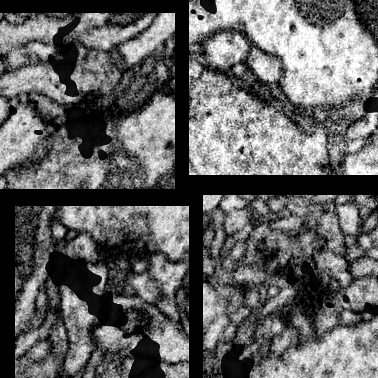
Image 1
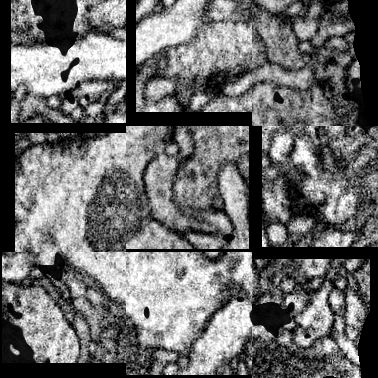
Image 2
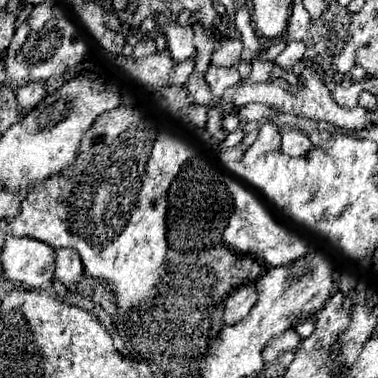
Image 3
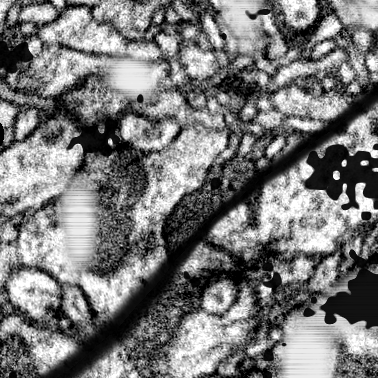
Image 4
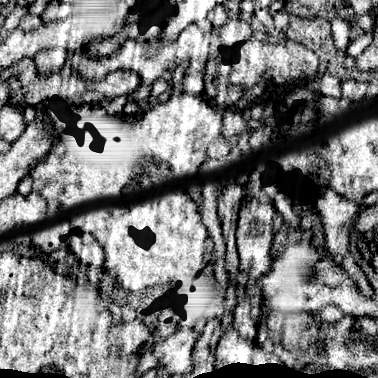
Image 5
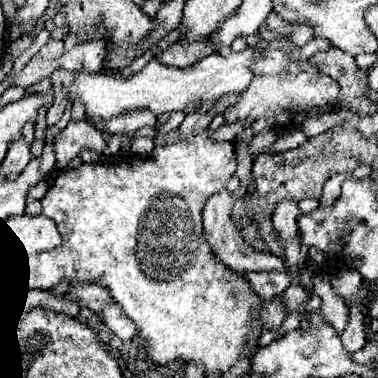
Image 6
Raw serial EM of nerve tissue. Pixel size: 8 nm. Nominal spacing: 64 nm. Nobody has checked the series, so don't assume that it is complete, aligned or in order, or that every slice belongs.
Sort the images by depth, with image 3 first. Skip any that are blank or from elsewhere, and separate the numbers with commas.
3, 4, 1, 5, 6, 2

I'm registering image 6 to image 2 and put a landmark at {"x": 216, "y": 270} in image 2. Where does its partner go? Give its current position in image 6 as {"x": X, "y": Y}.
{"x": 267, "y": 305}

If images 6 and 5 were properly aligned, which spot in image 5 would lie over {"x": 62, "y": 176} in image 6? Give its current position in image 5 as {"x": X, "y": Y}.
{"x": 52, "y": 147}

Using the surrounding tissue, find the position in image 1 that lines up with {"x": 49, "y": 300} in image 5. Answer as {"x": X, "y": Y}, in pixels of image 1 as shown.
{"x": 231, "y": 110}

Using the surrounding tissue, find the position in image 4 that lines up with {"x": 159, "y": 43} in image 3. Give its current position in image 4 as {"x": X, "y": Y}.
{"x": 182, "y": 34}

